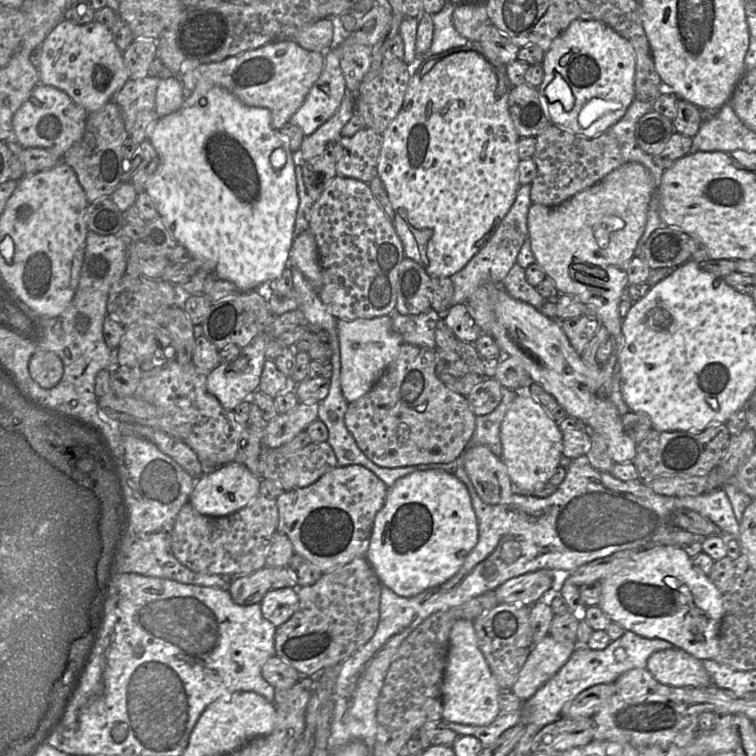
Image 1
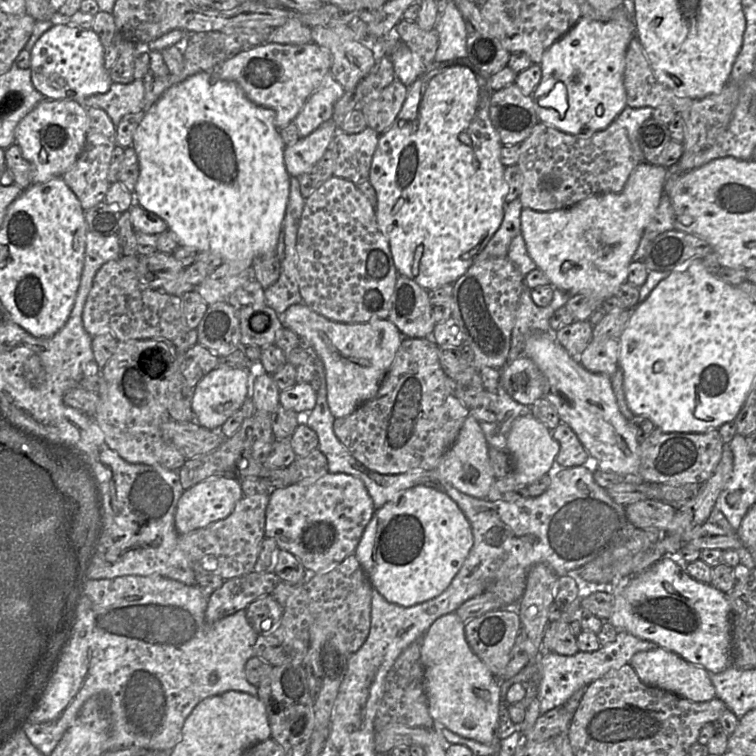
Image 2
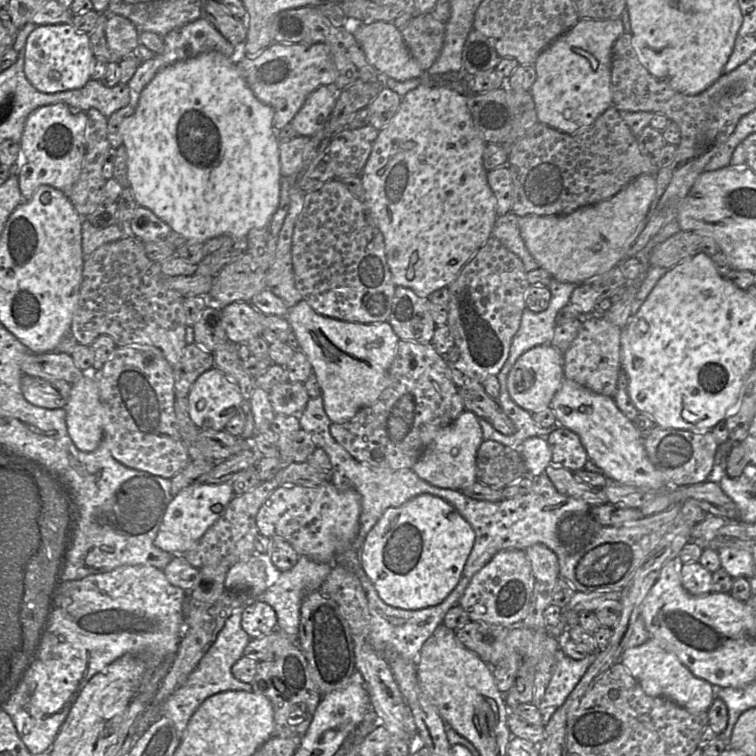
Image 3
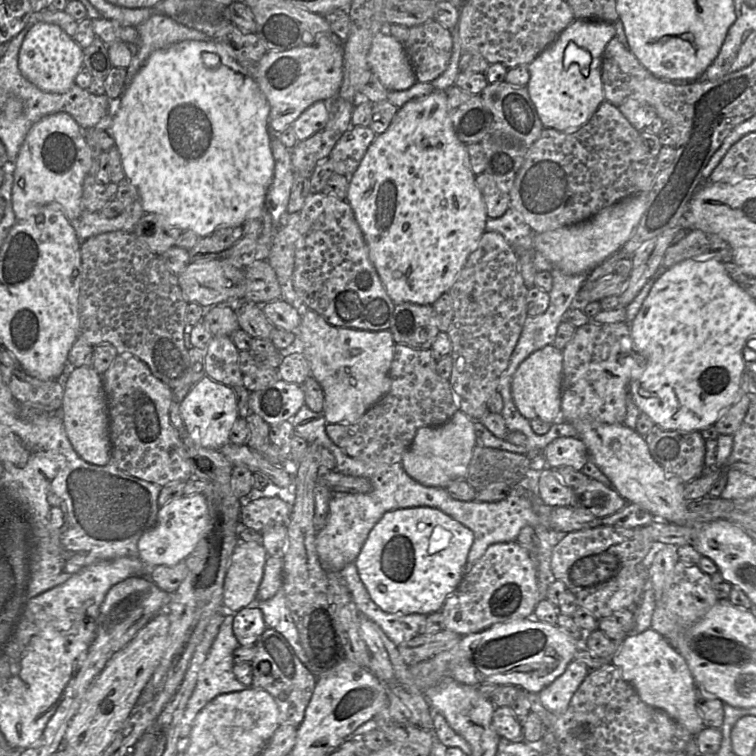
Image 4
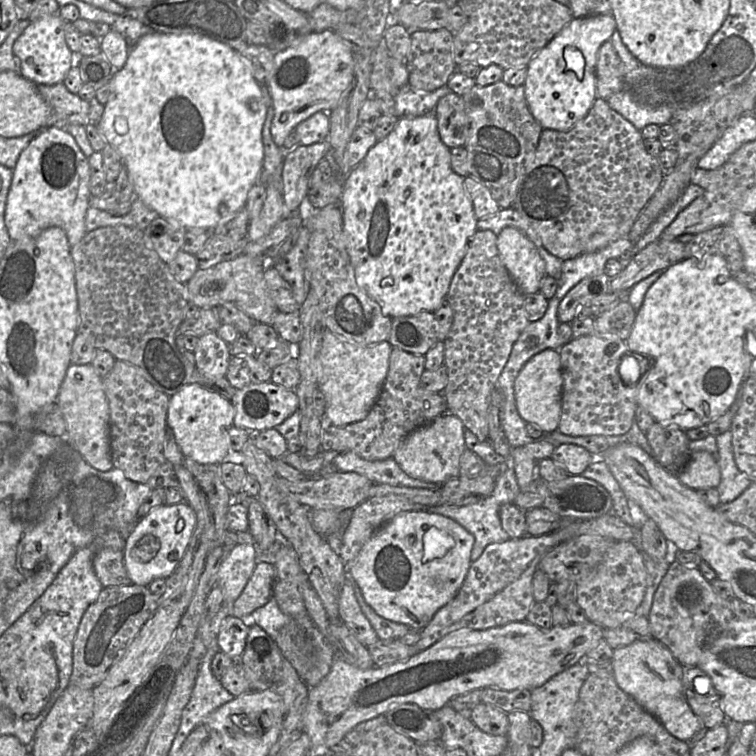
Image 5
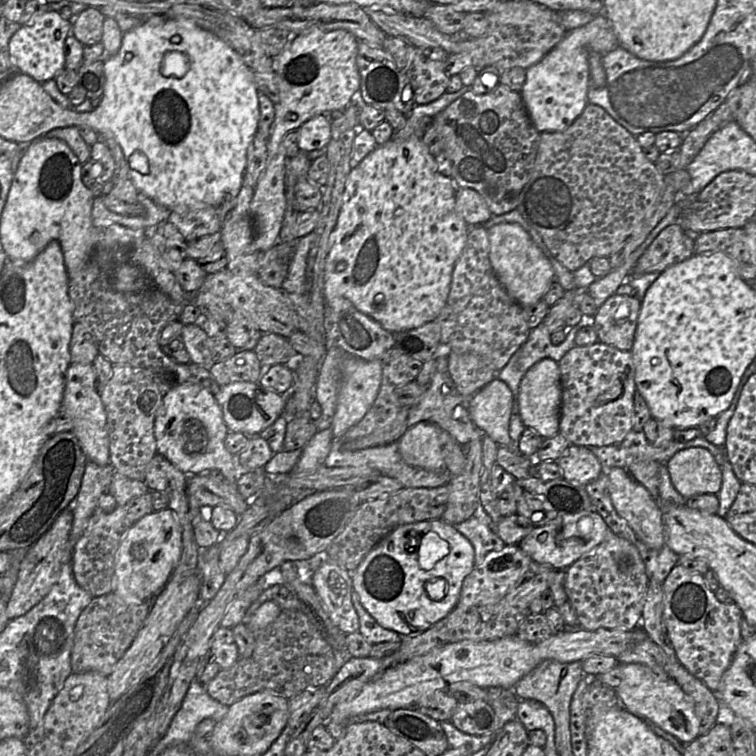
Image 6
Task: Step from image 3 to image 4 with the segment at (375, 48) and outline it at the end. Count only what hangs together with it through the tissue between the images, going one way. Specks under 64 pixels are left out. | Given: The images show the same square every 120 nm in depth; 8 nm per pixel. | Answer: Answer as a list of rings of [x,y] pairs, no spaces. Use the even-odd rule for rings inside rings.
[[[386,29],[374,37],[368,63],[372,72],[389,91],[406,90],[417,82],[403,43]]]

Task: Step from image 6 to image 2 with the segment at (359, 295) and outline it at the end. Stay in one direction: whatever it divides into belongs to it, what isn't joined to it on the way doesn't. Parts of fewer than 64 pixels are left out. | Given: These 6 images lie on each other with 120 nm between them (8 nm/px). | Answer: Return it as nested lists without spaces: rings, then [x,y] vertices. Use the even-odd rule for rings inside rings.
[[[467,57],[427,65],[426,71],[408,88],[405,102],[393,124],[380,134],[377,149],[373,155],[368,181],[377,194],[375,211],[379,227],[389,242],[399,275],[414,280],[426,290],[438,288],[445,284],[453,284],[462,276],[485,248],[503,220],[508,186],[504,180],[506,167],[500,160],[503,144],[489,116],[490,99],[495,91],[488,87],[488,77],[483,75]]]

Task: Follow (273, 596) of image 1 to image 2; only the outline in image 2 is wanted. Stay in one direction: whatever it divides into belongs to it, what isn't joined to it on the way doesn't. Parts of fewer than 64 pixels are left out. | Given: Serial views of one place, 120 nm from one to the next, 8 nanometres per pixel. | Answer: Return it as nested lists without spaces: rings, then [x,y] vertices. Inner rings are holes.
[[[272,595],[256,599],[245,609],[248,622],[259,634],[272,632],[280,623],[284,608]]]

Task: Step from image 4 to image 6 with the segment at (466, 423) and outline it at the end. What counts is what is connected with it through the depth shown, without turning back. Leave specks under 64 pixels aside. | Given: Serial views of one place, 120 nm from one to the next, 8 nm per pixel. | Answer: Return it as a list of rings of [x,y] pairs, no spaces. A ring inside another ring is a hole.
[[[420,422],[407,429],[398,440],[402,459],[411,466],[430,470],[446,470],[443,448],[451,435],[433,423]]]

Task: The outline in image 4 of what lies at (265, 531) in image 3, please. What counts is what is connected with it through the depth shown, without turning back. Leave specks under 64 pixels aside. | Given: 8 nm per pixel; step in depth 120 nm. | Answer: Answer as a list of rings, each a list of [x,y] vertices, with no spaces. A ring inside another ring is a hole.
[[[279,496],[252,501],[248,501],[248,497],[240,498],[240,502],[240,523],[247,528],[262,532],[268,526],[289,524],[292,505]]]

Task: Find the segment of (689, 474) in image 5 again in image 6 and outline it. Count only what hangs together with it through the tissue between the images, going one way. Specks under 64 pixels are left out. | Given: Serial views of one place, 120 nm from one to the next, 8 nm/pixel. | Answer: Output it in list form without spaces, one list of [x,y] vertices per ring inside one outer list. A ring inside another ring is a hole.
[[[705,448],[682,449],[666,462],[675,489],[685,498],[696,494],[718,494],[722,485],[721,466]]]

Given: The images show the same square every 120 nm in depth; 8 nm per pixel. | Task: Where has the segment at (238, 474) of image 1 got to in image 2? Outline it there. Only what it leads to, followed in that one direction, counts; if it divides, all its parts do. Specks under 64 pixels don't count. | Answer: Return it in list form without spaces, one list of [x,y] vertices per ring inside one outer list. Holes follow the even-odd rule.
[[[213,477],[184,490],[175,513],[177,532],[186,534],[228,517],[243,496],[240,480],[235,477]]]

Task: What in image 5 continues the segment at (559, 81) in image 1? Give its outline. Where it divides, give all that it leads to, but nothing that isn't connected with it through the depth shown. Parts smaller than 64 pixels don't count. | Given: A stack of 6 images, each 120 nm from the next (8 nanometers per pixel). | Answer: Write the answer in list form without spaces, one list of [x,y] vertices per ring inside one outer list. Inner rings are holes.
[[[611,13],[574,18],[529,62],[524,83],[528,107],[543,129],[569,131],[582,120],[597,97],[597,53],[616,31]]]

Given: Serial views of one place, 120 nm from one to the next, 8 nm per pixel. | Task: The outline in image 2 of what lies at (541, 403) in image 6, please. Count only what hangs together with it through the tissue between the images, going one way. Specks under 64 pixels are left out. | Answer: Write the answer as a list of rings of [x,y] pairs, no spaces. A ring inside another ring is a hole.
[[[526,356],[501,368],[500,381],[507,394],[522,405],[530,407],[543,397],[543,376],[536,364]]]

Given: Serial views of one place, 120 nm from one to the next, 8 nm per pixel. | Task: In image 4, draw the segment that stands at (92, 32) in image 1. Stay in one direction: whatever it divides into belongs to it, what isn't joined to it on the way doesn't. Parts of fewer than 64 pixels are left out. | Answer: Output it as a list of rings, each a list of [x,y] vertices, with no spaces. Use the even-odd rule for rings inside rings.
[[[37,22],[21,44],[18,65],[21,73],[39,89],[64,93],[75,85],[75,77],[83,66],[83,49],[58,25]]]

